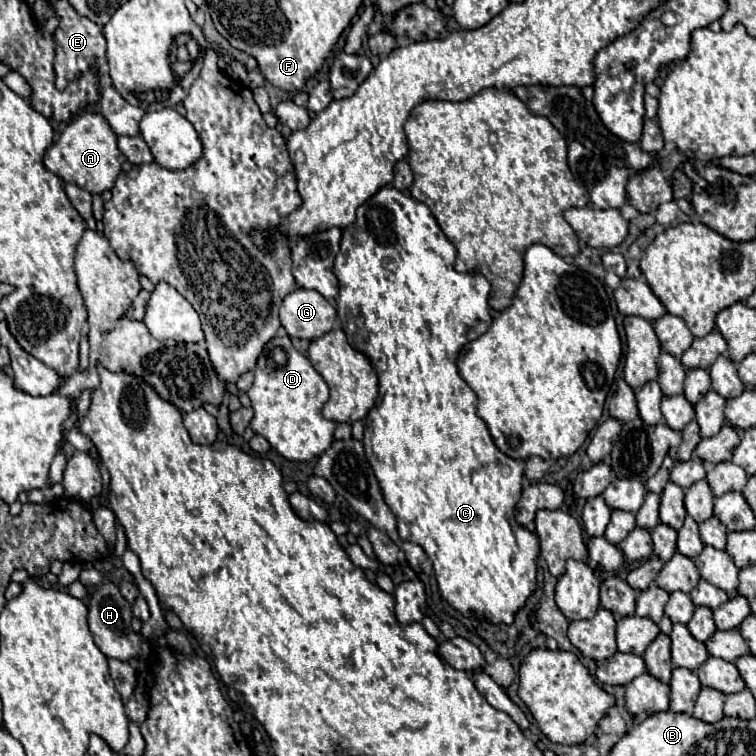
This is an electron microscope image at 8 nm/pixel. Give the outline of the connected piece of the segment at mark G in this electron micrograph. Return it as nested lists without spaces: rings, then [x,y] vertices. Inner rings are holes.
[[[298,288],[284,298],[280,322],[292,338],[314,340],[336,326],[336,308],[322,294]]]

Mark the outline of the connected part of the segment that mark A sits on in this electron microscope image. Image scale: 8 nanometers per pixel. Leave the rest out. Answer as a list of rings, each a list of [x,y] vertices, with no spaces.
[[[84,112],[72,118],[60,138],[46,150],[44,166],[64,182],[76,184],[90,194],[102,194],[114,186],[114,180],[122,170],[120,158],[124,158],[124,154],[118,150],[116,134],[106,118],[96,112]]]

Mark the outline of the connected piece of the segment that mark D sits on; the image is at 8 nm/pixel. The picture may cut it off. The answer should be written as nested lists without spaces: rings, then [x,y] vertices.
[[[280,330],[280,334],[264,346],[248,396],[254,408],[250,428],[264,436],[270,446],[286,460],[308,462],[330,448],[336,424],[322,416],[322,406],[328,400],[328,386],[324,378],[312,368],[310,360],[292,346],[290,336],[284,334],[284,330]]]

